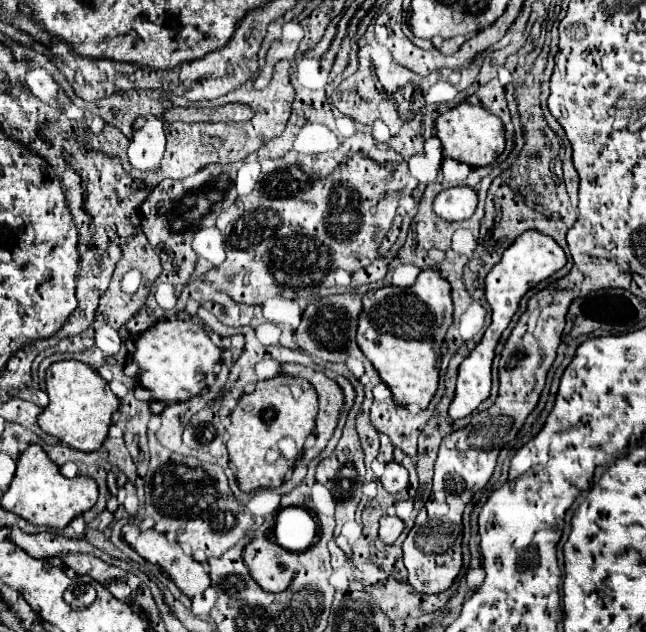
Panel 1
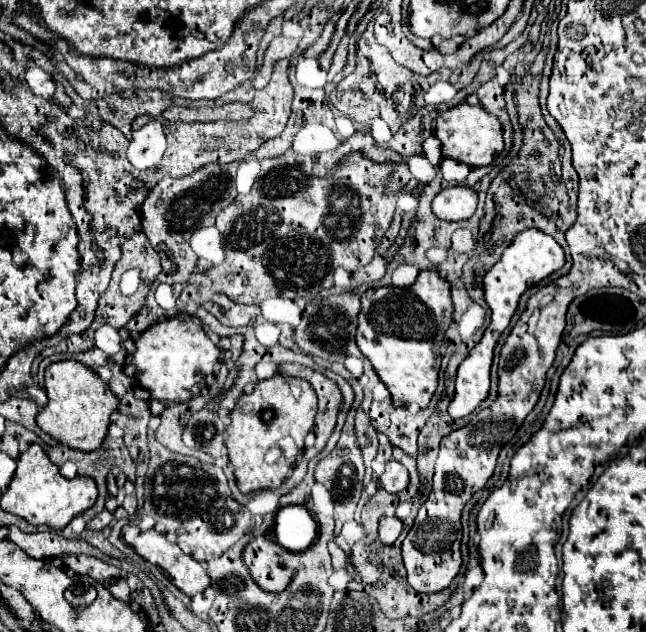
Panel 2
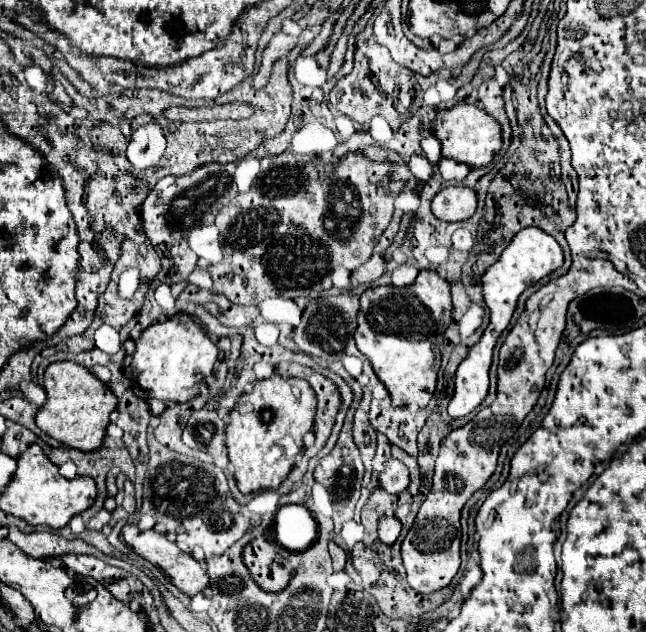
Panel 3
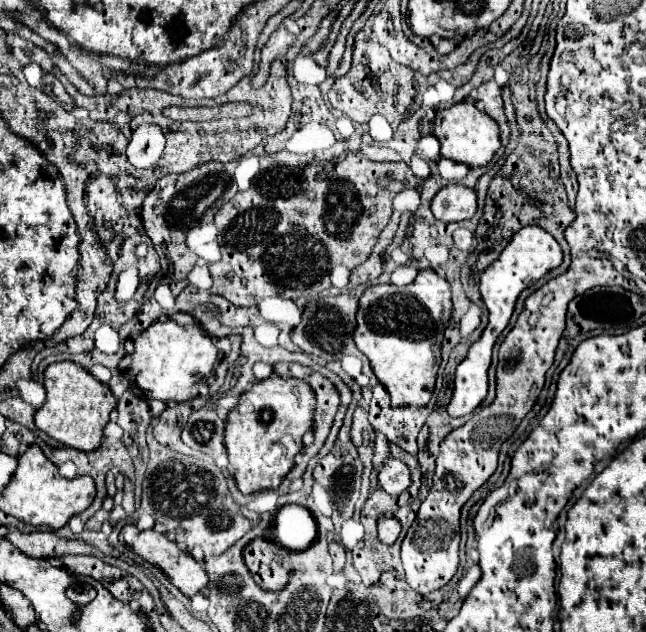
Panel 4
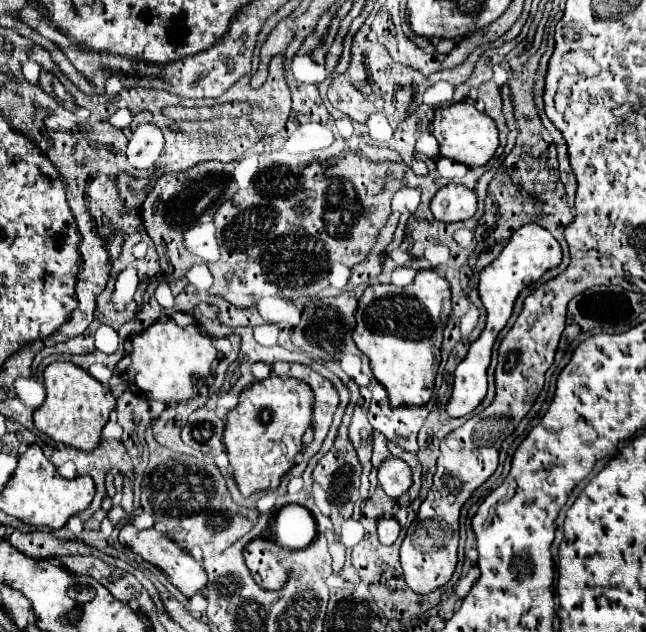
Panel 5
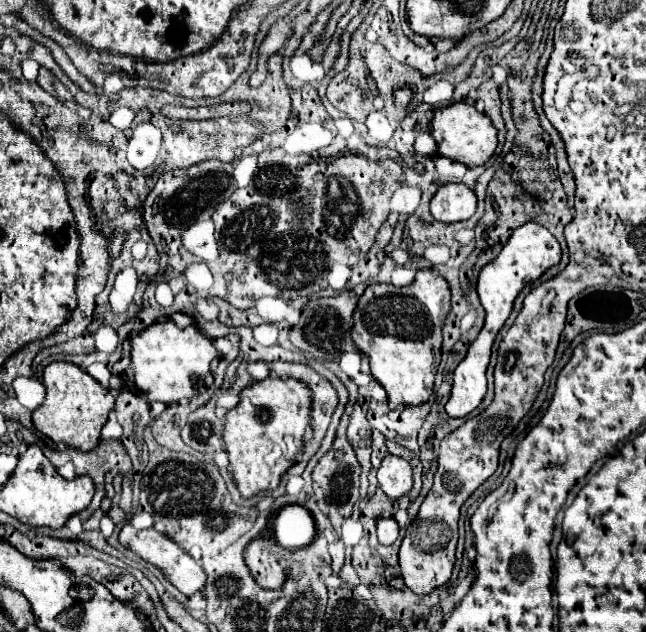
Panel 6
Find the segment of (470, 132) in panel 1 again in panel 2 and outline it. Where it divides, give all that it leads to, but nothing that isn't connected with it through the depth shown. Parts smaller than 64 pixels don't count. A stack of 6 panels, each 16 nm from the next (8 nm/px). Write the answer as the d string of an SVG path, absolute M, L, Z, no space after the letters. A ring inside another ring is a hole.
M460 102L450 110L438 112L438 118L434 124L434 134L442 142L442 156L444 158L464 162L472 168L492 164L494 156L504 148L502 124L498 122L498 118L488 114L484 108L474 106L474 104L466 104L466 102Z

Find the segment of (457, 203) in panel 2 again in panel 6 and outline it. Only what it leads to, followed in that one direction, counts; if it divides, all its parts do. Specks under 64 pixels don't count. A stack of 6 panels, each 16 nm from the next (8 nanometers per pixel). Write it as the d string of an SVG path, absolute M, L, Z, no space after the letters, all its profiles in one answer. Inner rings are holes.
M448 182L430 200L430 212L434 220L444 224L468 220L476 212L476 194L460 182Z

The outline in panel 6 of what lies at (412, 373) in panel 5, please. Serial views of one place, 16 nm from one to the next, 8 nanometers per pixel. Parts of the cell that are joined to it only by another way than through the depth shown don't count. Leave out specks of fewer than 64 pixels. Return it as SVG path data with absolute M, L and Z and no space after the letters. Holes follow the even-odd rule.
M418 270L414 282L408 284L408 286L402 286L402 288L398 288L394 284L370 284L364 290L364 294L358 298L358 304L356 304L356 310L354 310L354 326L352 326L352 332L350 334L352 334L354 344L370 358L370 372L376 378L376 382L380 382L382 388L386 390L386 394L388 394L388 406L392 410L396 406L400 406L400 404L418 406L418 404L424 404L430 398L432 386L434 386L434 374L436 374L436 368L438 368L438 362L440 362L440 344L442 344L442 332L440 332L440 328L442 328L444 318L448 316L448 312L450 312L450 288L448 288L448 282L442 276L434 274L432 270Z

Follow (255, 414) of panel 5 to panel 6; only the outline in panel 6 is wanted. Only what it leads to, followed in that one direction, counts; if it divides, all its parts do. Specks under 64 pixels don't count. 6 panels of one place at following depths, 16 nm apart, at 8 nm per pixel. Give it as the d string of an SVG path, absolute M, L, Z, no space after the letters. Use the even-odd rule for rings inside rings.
M270 374L268 378L260 382L252 382L240 392L238 406L226 414L224 448L230 456L232 478L244 498L278 488L282 474L290 468L290 464L286 464L286 458L284 458L284 436L294 436L294 442L302 442L304 430L310 424L310 404L312 404L312 394L304 382L298 382L292 378L278 378L274 374Z

